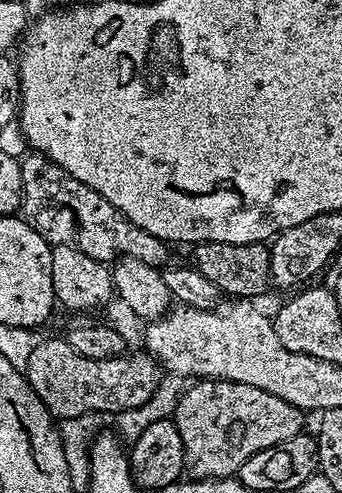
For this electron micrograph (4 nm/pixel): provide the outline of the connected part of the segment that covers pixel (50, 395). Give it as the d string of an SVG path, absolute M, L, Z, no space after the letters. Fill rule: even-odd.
M45 336L30 354L26 376L34 395L42 399L53 418L63 419L87 413L115 415L142 406L158 387L162 366L147 351L128 351L110 359L86 359L63 336Z

